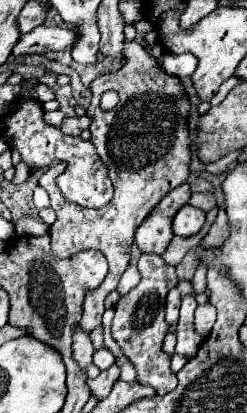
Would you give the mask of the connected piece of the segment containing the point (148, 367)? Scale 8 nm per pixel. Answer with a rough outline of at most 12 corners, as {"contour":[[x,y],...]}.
{"contour":[[141,254],[141,282],[115,306],[111,332],[139,384],[177,386],[161,350],[175,268]]}

